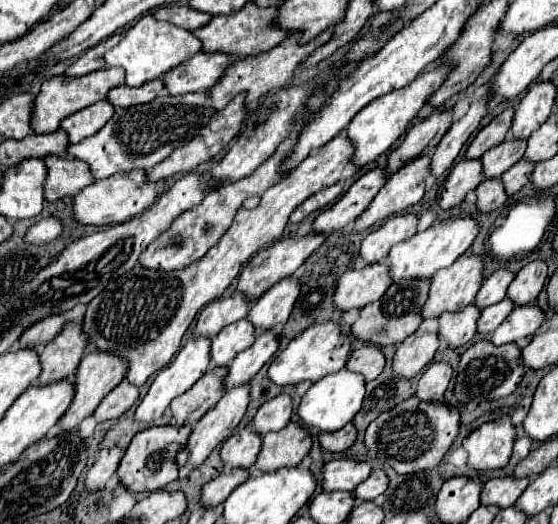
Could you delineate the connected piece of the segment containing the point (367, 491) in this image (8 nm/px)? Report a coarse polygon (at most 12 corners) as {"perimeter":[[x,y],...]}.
{"perimeter":[[374,470],[354,494],[358,502],[378,498],[388,486],[388,476]]}

